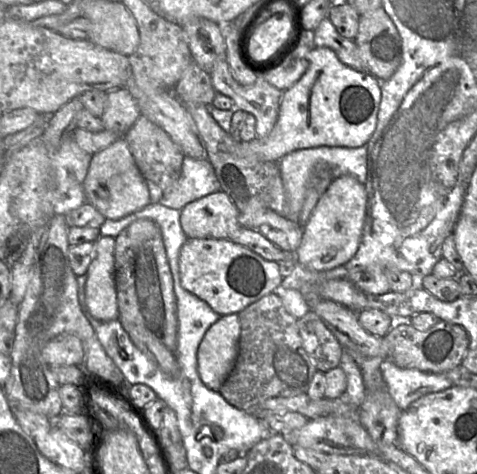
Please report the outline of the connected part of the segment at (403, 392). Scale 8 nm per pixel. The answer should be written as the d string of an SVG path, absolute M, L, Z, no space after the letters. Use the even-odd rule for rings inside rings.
M390 360L382 361L379 370L390 396L401 411L426 394L453 386L444 375L399 368Z

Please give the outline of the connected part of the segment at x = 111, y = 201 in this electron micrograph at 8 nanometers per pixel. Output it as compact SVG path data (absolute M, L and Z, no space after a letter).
M124 137L92 155L83 188L86 202L94 206L105 219L121 219L150 203L146 180L141 175Z

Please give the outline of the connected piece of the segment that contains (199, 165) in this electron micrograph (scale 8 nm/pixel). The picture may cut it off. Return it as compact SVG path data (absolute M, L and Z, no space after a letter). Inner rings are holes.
M184 156L176 184L163 193L159 204L181 210L189 202L219 190L219 181L208 159Z

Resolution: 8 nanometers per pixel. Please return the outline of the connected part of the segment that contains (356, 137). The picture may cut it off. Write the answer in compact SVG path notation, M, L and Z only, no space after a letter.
M315 47L309 54L309 67L304 75L285 90L280 102L278 119L264 138L243 142L237 139L234 155L241 158L277 162L289 152L319 146L356 148L365 145L373 134L381 99L380 81L367 72L344 65L329 48Z

